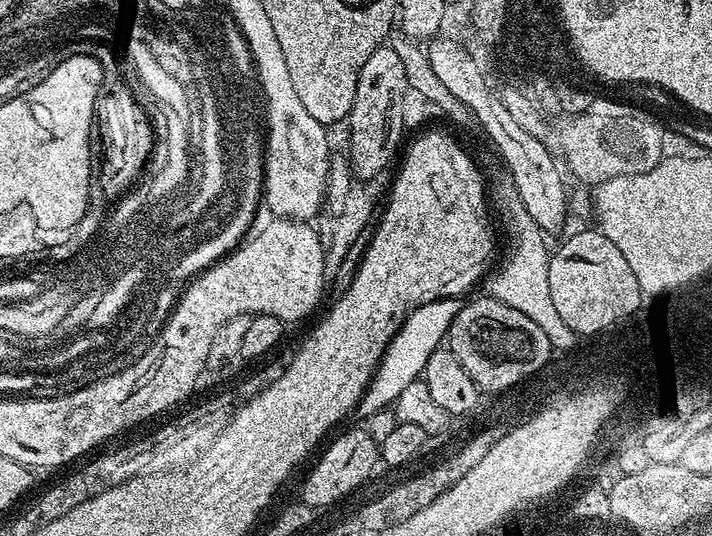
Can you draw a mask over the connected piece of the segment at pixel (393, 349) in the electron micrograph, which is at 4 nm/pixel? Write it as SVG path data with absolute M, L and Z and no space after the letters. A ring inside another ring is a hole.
M448 297L444 300L420 304L408 315L404 324L388 343L387 350L385 350L368 388L364 391L363 398L357 404L356 414L359 419L368 418L393 405L398 395L406 390L410 383L423 375L429 358L447 339L448 330L458 311L462 310L464 303L465 301L461 297Z

